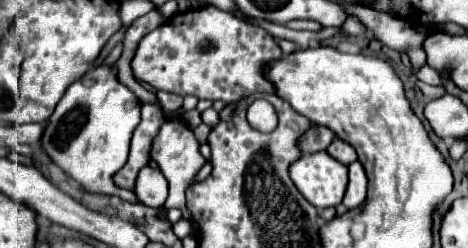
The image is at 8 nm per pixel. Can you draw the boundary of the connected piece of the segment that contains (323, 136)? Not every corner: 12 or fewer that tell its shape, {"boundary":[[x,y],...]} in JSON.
{"boundary":[[311,126],[297,140],[301,152],[321,152],[335,140],[325,126]]}

